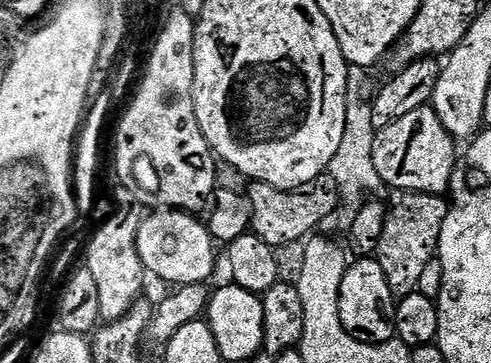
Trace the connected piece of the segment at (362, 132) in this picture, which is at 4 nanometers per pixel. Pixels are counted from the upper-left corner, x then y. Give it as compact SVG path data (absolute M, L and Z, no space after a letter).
M353 80L348 87L348 106L346 107L346 131L342 131L342 144L338 146L338 152L334 159L330 159L327 173L338 183L338 199L336 212L332 216L322 219L319 232L324 235L348 235L354 227L354 221L358 219L359 212L370 198L376 188L381 188L382 182L378 171L374 167L374 143L377 130L374 127L374 115L372 114L371 100L363 93L364 85L360 81Z

